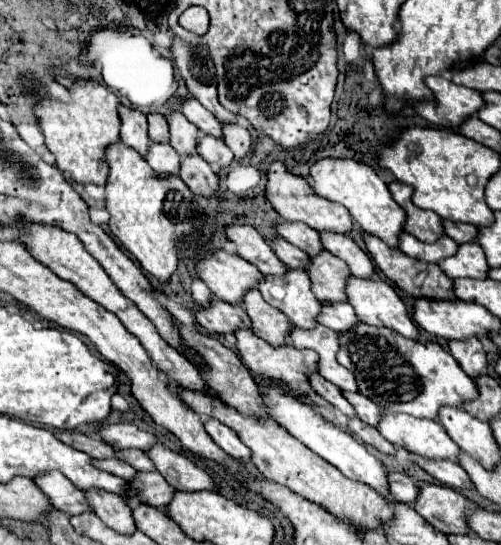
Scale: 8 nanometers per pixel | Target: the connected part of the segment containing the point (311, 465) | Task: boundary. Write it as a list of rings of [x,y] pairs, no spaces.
[[[178,387],[176,393],[198,415],[214,417],[220,423],[234,429],[238,433],[238,437],[242,439],[242,443],[248,445],[248,449],[252,451],[250,459],[266,479],[272,479],[274,483],[286,485],[294,493],[302,495],[306,499],[312,499],[312,503],[322,505],[324,509],[328,509],[330,513],[334,513],[338,517],[348,517],[350,521],[354,521],[356,525],[360,525],[364,529],[378,529],[378,523],[382,523],[382,519],[390,519],[392,505],[382,495],[378,495],[366,483],[358,483],[358,481],[344,477],[334,465],[330,465],[328,461],[318,457],[314,451],[304,447],[296,437],[292,437],[274,419],[270,419],[270,417],[266,417],[266,419],[244,417],[238,411],[234,411],[234,407],[226,407],[226,403],[222,403],[220,399],[216,399],[212,395],[206,395],[204,391],[190,391],[190,389]]]

